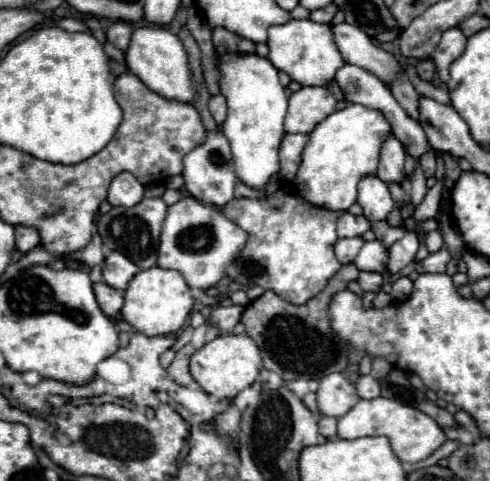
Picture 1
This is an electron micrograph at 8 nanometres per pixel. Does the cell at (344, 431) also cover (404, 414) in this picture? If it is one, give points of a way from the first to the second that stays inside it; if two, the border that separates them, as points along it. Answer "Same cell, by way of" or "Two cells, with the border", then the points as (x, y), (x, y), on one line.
Same cell, by way of (374, 422)

